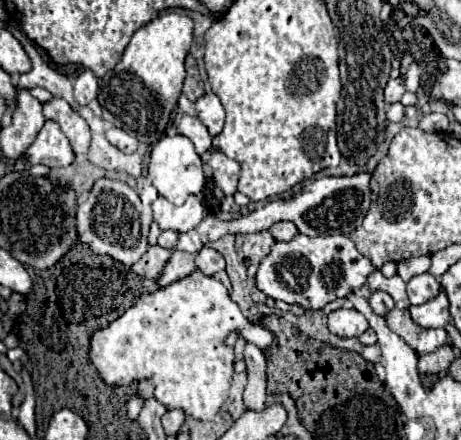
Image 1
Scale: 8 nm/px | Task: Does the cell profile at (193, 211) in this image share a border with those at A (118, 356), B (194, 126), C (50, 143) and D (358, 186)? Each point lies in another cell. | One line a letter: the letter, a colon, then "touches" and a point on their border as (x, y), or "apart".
A: apart
B: apart
C: apart
D: touches (195, 227)

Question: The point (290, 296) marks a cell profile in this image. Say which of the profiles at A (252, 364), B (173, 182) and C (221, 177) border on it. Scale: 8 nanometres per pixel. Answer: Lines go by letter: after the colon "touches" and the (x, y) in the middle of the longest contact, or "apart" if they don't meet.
A: apart
B: apart
C: apart

